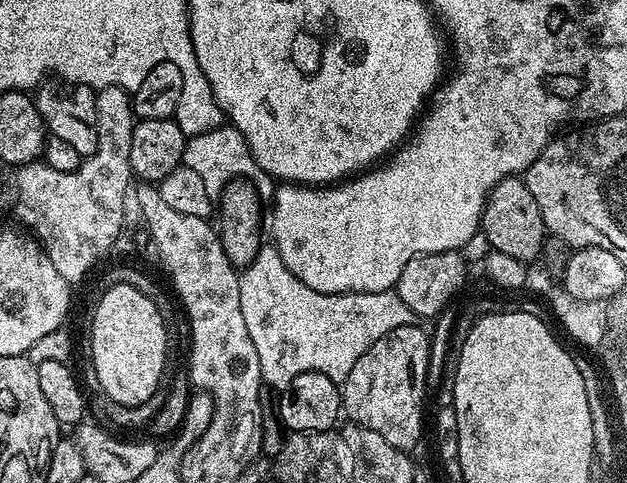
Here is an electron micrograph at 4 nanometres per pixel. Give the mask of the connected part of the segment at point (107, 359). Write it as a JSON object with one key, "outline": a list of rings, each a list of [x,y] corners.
{"outline":[[[116,282],[106,287],[108,290],[99,298],[99,303],[95,306],[95,315],[91,318],[91,358],[89,364],[97,372],[97,377],[100,381],[103,394],[117,401],[121,405],[140,405],[149,400],[156,390],[160,389],[163,378],[163,365],[167,362],[167,326],[163,323],[165,317],[164,311],[157,308],[157,304],[149,296],[145,296],[145,292],[137,292],[137,288],[129,288],[129,284],[121,284]]]}

